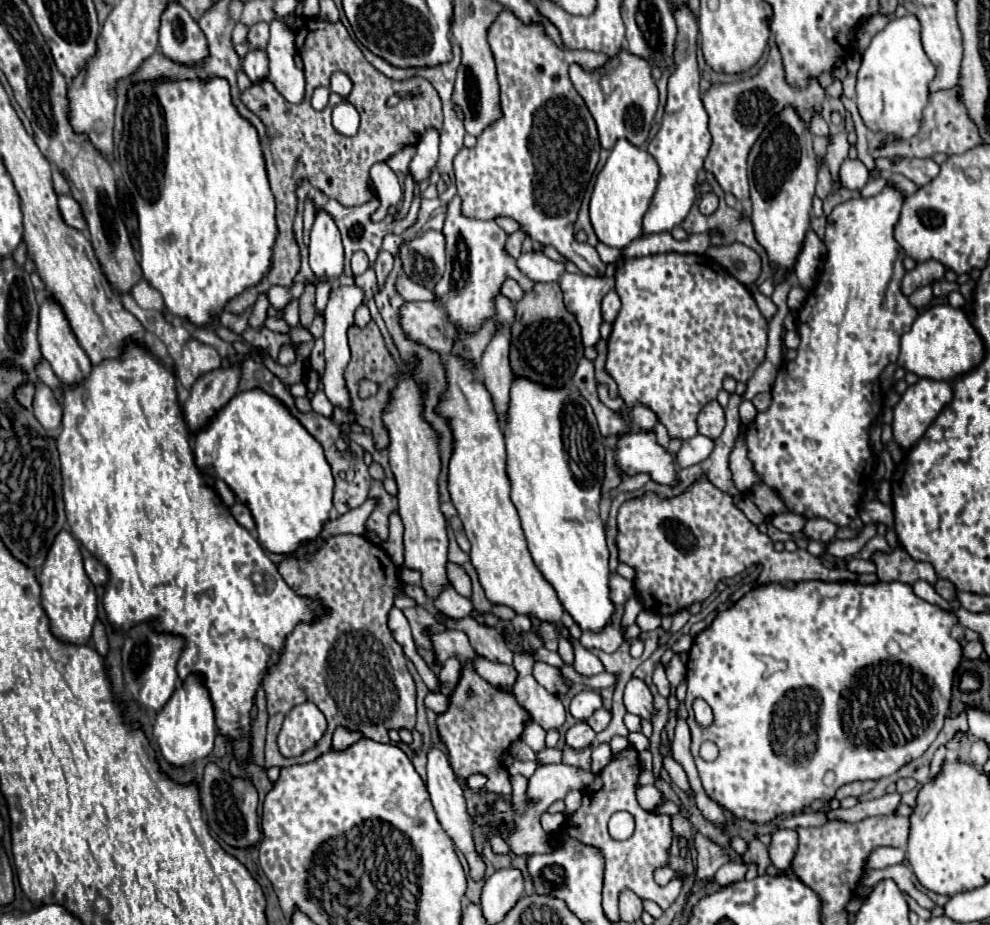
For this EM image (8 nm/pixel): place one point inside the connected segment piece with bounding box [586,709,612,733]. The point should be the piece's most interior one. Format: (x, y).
(599, 721)

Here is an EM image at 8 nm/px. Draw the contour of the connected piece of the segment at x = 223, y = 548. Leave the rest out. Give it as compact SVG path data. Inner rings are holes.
M128 345L120 359L104 361L104 363L92 367L90 377L84 383L80 383L76 387L64 387L64 419L62 419L62 433L56 439L56 445L60 451L60 463L62 463L64 505L66 505L68 525L70 525L72 533L80 539L80 543L108 569L108 583L106 583L106 593L104 593L102 603L104 603L110 625L114 627L114 631L128 633L132 627L152 621L152 625L158 633L178 635L184 639L184 647L182 647L178 667L176 667L178 677L180 679L186 679L188 675L200 675L202 677L202 681L210 693L212 705L214 705L218 733L232 747L232 755L238 759L238 763L246 765L248 755L250 755L250 745L252 745L250 709L254 705L256 691L258 691L258 687L266 675L266 669L274 667L280 661L280 655L282 655L284 645L286 645L286 637L294 631L296 623L310 617L310 609L308 609L306 601L300 599L284 583L282 575L278 573L278 565L270 561L270 557L258 545L258 541L250 535L250 531L240 527L236 523L236 519L232 519L232 515L224 515L224 511L228 511L228 509L222 507L216 493L208 485L204 485L206 479L194 463L186 423L184 423L182 411L178 407L176 377L144 347Z

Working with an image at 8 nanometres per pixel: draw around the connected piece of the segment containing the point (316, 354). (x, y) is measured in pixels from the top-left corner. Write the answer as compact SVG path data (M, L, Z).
M316 339L309 361L311 368L318 372L320 378L322 377L325 370L325 359L323 352L324 352L324 340Z

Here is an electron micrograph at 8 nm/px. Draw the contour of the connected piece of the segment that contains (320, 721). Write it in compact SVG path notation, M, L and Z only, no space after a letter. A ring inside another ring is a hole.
M298 705L284 717L278 749L284 757L300 757L326 733L326 717L316 705Z

